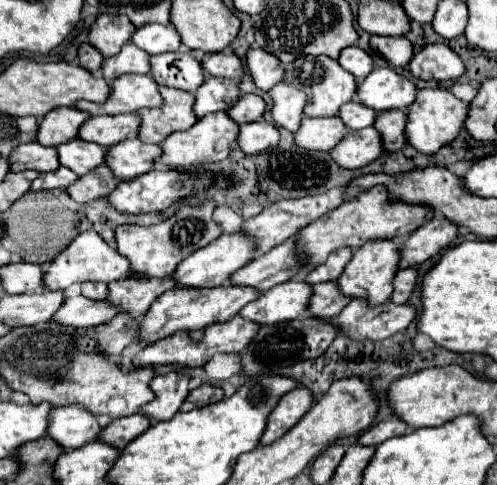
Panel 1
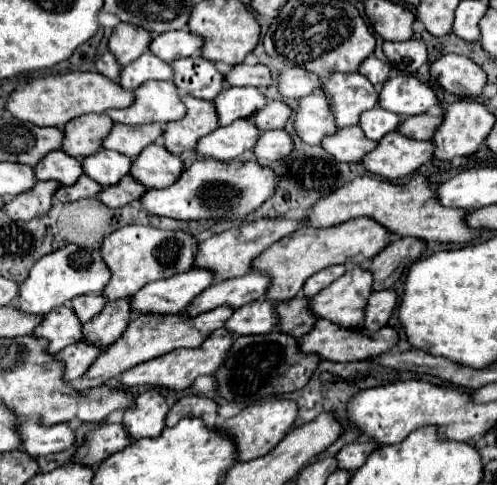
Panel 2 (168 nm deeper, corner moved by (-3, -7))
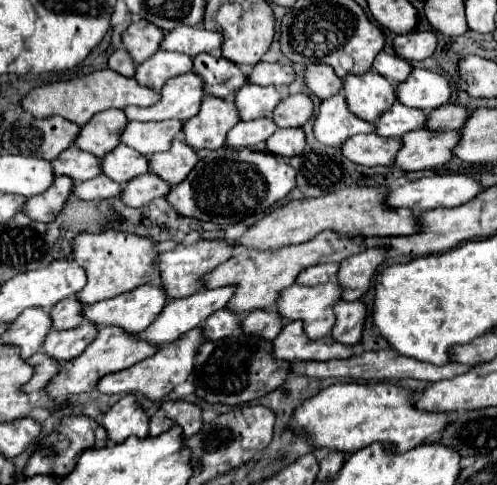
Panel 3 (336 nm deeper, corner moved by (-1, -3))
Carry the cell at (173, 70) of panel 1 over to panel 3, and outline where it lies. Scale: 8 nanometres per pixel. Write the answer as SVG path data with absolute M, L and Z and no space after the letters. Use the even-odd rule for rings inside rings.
M201 53L197 57L193 57L193 71L197 75L203 77L205 81L205 93L207 95L217 95L223 99L233 97L233 91L237 91L237 87L243 87L245 83L249 83L247 75L229 59L217 59L213 55ZM219 91L219 93L213 93Z

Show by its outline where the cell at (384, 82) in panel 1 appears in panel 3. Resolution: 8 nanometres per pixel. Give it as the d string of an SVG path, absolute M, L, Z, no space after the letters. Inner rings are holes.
M413 69L407 81L399 83L397 87L397 99L407 107L417 105L431 105L431 107L417 107L423 111L433 111L441 105L445 105L451 97L451 85L449 81L433 71L427 69Z

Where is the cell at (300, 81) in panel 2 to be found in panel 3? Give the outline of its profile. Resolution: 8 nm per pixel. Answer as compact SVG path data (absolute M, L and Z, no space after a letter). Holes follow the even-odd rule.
M307 65L305 83L311 89L311 93L319 95L321 99L327 99L329 95L337 95L343 87L343 79L337 77L333 67L329 65Z

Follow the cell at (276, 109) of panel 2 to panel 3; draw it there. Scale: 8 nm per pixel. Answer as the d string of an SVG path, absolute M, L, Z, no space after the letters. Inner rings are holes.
M307 93L289 95L273 111L273 121L277 127L303 127L313 117L313 109L313 101Z

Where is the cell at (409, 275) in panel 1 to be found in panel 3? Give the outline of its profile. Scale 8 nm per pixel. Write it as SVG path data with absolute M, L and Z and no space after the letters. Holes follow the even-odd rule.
M337 301L333 305L335 313L335 325L331 329L333 341L341 345L357 345L361 339L363 331L363 321L365 321L365 305L361 301Z

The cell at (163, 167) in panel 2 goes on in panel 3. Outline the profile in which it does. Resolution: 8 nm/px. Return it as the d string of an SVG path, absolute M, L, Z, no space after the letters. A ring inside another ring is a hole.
M177 137L169 151L151 155L149 165L151 171L157 173L161 179L167 179L171 185L177 185L187 177L187 173L195 167L197 161L199 157L195 149L191 149L181 137Z

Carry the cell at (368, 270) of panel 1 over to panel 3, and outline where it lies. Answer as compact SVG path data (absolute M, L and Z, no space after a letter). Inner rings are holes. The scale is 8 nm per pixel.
M337 283L317 287L291 285L277 297L277 313L283 321L301 321L309 339L321 339L331 333L335 323L333 303L341 297Z

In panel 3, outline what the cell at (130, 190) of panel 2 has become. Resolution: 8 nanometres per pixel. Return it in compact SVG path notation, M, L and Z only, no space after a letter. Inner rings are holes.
M155 173L139 175L139 179L129 181L121 193L121 201L129 207L143 207L149 205L157 197L165 197L171 191L171 183L163 181Z

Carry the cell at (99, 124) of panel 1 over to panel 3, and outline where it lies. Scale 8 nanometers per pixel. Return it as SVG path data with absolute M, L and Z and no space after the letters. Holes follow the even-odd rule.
M177 119L169 121L131 121L121 135L121 143L133 147L141 155L153 155L159 151L167 151L171 141L181 133L183 123Z

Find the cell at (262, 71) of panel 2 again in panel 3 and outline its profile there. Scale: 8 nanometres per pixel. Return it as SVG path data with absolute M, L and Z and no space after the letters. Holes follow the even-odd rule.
M261 61L249 73L249 81L257 85L289 85L295 79L295 71L291 65L283 63L267 63Z

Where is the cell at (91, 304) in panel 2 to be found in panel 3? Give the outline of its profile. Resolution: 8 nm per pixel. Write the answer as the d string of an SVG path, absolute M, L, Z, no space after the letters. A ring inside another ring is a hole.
M69 297L69 299L63 299L61 303L57 303L49 311L49 317L53 319L53 329L65 331L65 329L79 327L83 323L81 321L81 309L83 309L83 305L77 303L75 297Z

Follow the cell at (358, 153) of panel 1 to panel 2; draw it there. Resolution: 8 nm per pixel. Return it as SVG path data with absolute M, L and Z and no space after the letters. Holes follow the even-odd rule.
M393 131L391 135L385 135L377 143L375 151L369 151L369 155L363 157L361 165L369 173L381 175L385 179L399 179L415 173L431 157L433 157L431 141L415 141Z

